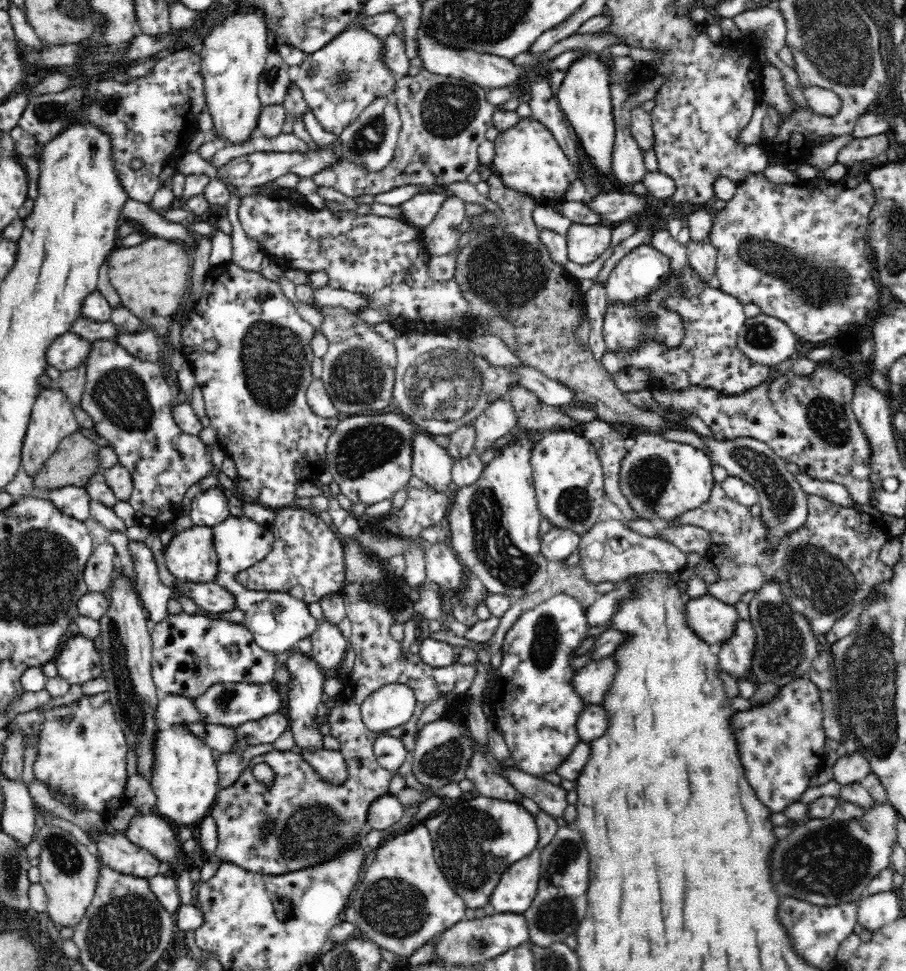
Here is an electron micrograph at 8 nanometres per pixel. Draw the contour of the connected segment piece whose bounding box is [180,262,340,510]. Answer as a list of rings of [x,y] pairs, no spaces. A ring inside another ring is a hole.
[[[233,262],[210,267],[206,276],[205,287],[200,299],[197,300],[192,310],[188,312],[187,324],[181,330],[182,346],[180,350],[194,370],[196,383],[200,386],[204,399],[206,414],[210,419],[210,426],[216,431],[217,442],[223,447],[227,456],[235,462],[237,468],[236,479],[238,480],[237,489],[243,499],[276,510],[295,506],[296,484],[299,482],[314,484],[318,481],[320,472],[326,468],[327,440],[331,437],[332,431],[340,420],[340,416],[320,418],[307,403],[305,392],[308,385],[314,380],[310,367],[315,357],[314,353],[312,353],[310,341],[316,329],[298,315],[292,300],[282,293],[282,288],[278,281],[267,280],[261,273],[248,272]],[[260,294],[268,294],[268,296],[265,300],[260,301]],[[206,342],[216,342],[216,350],[214,352],[206,350]]]

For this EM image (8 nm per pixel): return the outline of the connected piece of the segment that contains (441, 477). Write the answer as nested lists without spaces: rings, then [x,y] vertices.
[[[420,432],[412,436],[412,472],[422,483],[428,484],[440,493],[449,490],[453,482],[451,470],[452,457],[439,446],[432,436]]]

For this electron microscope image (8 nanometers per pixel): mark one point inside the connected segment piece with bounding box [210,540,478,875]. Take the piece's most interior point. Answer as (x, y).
(314, 820)

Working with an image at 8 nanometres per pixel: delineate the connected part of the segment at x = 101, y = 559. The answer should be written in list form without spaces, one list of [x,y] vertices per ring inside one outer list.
[[[112,544],[96,546],[83,570],[83,577],[88,591],[107,594],[113,583],[115,558],[118,558]]]

